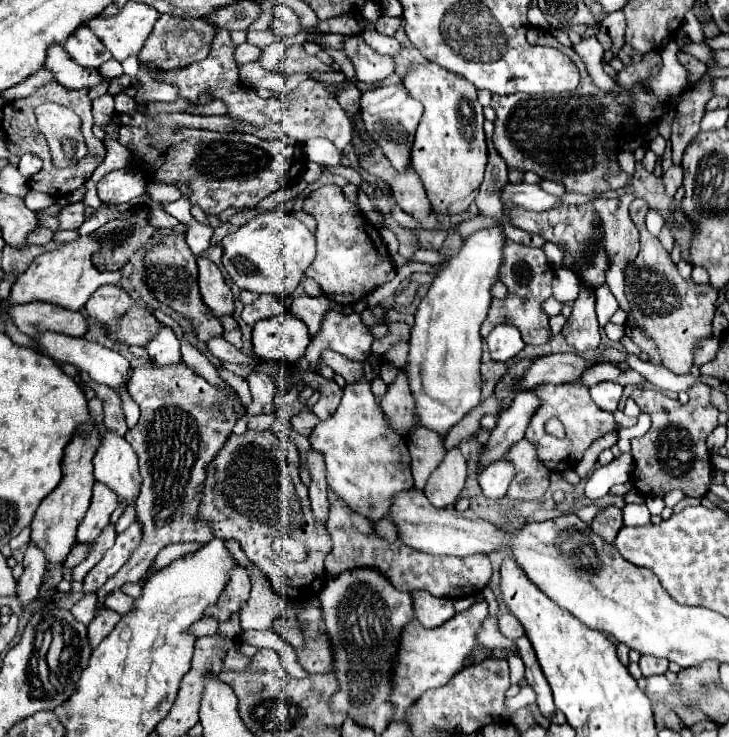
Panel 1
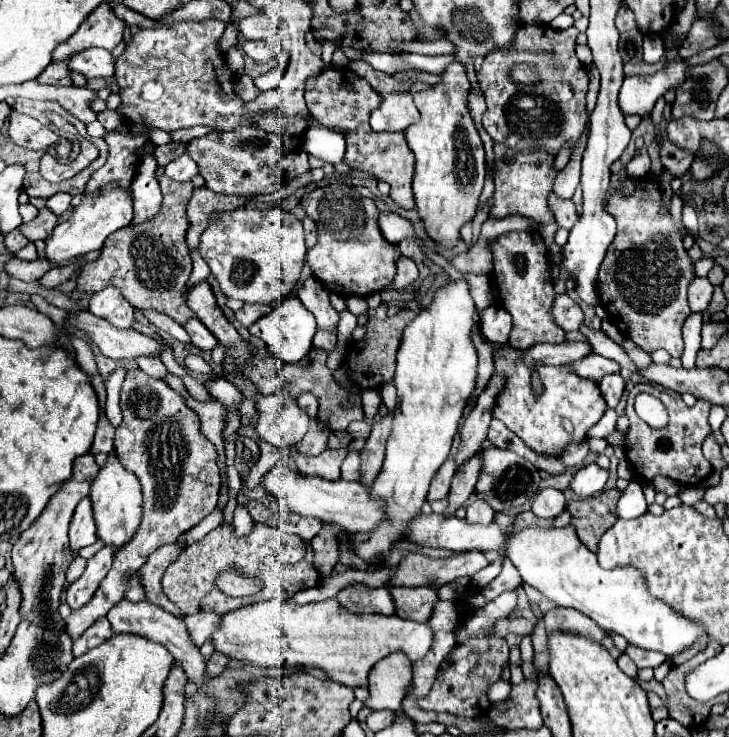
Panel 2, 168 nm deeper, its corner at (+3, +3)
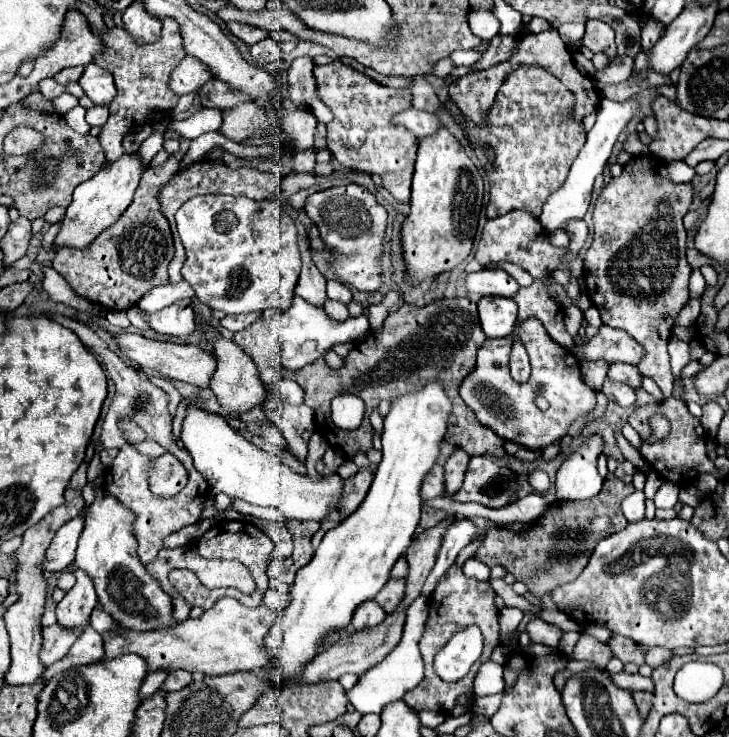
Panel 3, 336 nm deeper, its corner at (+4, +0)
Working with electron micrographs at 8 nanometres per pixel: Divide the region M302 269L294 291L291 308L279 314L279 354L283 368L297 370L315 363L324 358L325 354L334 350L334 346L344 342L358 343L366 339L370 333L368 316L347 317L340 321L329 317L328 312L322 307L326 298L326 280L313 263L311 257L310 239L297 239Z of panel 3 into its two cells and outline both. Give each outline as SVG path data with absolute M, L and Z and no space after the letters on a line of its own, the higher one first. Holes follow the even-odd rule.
M298 236L297 244L302 260L302 269L294 295L301 296L301 299L305 299L315 306L322 307L326 298L328 298L325 294L326 280L313 263L310 239Z
M294 295L291 308L279 314L279 354L283 368L297 370L324 358L334 346L344 342L358 343L370 333L368 316L347 317L340 321L329 317L323 307L315 306Z

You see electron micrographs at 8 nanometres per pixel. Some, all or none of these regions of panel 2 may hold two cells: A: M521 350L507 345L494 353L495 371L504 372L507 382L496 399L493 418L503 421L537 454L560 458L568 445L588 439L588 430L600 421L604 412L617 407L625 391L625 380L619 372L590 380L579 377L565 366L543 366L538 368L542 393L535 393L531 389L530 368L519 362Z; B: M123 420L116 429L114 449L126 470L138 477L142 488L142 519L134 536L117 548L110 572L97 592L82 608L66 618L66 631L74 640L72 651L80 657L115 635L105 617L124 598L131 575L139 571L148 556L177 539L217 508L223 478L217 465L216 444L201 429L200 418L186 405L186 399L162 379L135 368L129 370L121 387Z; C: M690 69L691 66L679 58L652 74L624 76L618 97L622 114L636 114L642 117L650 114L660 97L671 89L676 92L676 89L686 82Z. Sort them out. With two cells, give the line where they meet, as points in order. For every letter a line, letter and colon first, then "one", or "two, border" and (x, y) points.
A: two, border (597, 380), (598, 391), (609, 408)
B: two, border (104, 616), (98, 618), (74, 640)
C: one

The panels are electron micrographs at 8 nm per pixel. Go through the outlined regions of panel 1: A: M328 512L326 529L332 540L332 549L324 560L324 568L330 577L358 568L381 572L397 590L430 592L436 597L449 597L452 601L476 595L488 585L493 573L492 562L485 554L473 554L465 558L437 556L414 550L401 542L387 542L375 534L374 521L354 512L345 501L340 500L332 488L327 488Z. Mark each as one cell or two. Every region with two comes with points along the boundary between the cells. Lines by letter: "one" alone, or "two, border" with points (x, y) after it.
A: one

